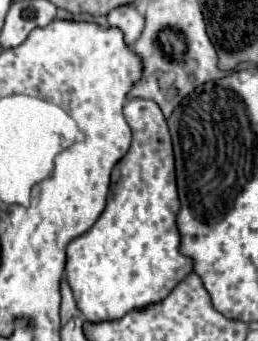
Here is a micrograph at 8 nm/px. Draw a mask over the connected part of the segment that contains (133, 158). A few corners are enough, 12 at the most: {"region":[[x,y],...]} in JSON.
{"region":[[153,100],[123,108],[129,152],[67,246],[85,320],[163,300],[179,252],[173,146]]}

